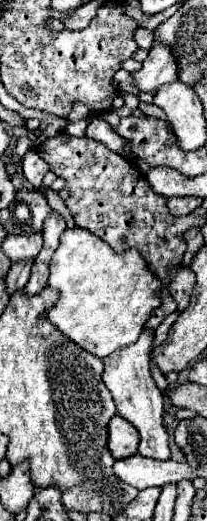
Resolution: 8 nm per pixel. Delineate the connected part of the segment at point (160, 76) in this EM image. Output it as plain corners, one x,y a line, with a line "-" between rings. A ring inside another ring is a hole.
154,45
144,59
144,67
132,75
140,91
156,91
160,85
176,81
178,65
174,61
172,49
166,45

